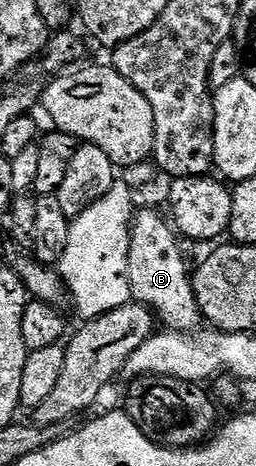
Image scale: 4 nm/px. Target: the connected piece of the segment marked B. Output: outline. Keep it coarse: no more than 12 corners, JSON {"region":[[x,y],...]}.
{"region":[[134,211],[131,297],[164,327],[201,322],[172,223]]}

